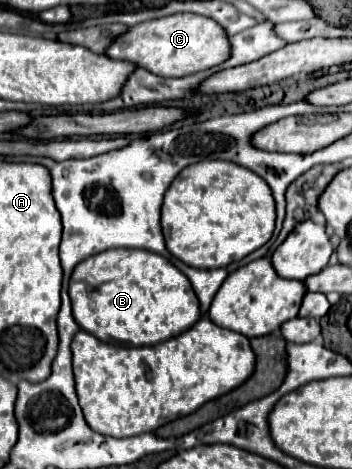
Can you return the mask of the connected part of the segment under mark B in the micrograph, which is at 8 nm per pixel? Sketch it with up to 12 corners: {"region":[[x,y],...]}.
{"region":[[110,248],[68,294],[108,344],[158,344],[200,316],[164,256]]}

